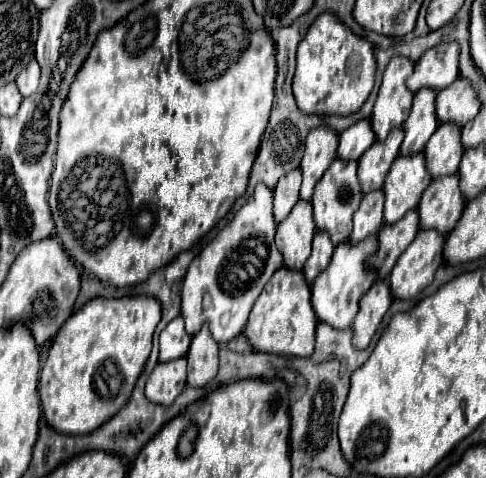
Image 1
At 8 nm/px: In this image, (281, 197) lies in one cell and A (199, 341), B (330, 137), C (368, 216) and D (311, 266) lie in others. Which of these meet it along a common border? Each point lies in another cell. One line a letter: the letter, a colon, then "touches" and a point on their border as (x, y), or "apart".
A: apart
B: touches (299, 191)
C: apart
D: apart

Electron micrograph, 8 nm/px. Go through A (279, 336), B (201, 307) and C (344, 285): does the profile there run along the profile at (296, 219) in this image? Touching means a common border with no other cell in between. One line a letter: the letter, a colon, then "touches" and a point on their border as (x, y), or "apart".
A: touches (292, 268)
B: touches (277, 246)
C: apart

